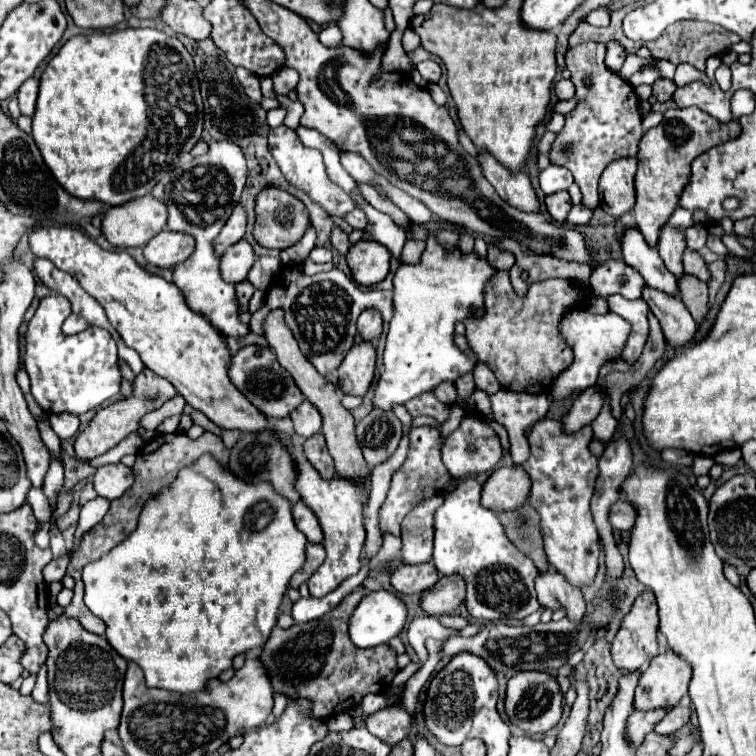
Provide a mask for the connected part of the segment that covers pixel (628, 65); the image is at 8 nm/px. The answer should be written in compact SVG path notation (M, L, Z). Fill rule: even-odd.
M629 55L627 59L625 59L625 63L623 63L623 67L621 67L621 71L617 73L619 77L623 77L625 81L629 81L631 79L631 75L635 73L635 71L639 71L639 67L643 67L643 65L647 65L647 63L653 63L655 59L639 59L637 55Z

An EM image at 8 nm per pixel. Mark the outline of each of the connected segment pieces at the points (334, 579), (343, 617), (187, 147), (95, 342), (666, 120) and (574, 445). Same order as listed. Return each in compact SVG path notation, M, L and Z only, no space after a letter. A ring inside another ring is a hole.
M281 433L283 445L289 449L297 463L297 491L301 493L301 499L313 509L313 513L319 517L321 529L323 529L323 545L327 551L327 559L323 565L311 575L307 581L311 597L325 597L327 593L335 591L347 577L359 573L361 569L361 557L363 557L363 545L365 545L365 527L363 527L363 507L367 503L367 489L361 489L359 485L353 485L347 479L335 477L331 481L323 481L315 469L311 469L311 463L305 459L305 455L293 447L291 439Z
M359 587L351 595L347 595L333 611L329 611L327 615L323 615L319 619L313 619L313 621L301 623L301 625L295 623L289 629L281 629L281 627L273 629L269 641L263 645L263 651L257 657L269 673L273 693L281 693L287 699L295 699L295 701L297 699L309 699L313 717L331 719L337 713L353 711L363 701L365 695L385 691L389 687L391 679L397 673L395 653L387 645L379 645L379 647L373 647L373 649L359 649L351 643L349 633L347 633L349 617L353 613L353 609L359 605L361 599L363 599L363 589Z
M123 29L113 33L93 33L89 37L71 37L45 65L33 115L33 139L47 167L67 193L79 199L97 199L115 207L147 195L159 179L175 167L177 157L183 155L183 151L189 153L201 139L203 127L197 125L203 125L203 101L195 65L185 45L157 29Z
M47 295L41 299L27 325L25 369L31 379L31 393L45 413L81 415L117 397L123 377L117 367L117 345L109 331L89 327L87 331L65 337L61 325L67 317L69 301L63 295Z
M687 107L687 109L667 109L663 113L663 121L657 127L651 127L643 135L637 153L639 161L639 169L635 175L637 203L633 207L633 215L637 221L637 229L643 233L649 245L657 245L659 229L677 209L681 193L691 177L691 161L697 155L705 153L707 149L739 137L739 133L741 125L737 121L721 123L709 113L701 111L699 107Z
M543 419L531 427L527 439L531 445L531 455L527 463L523 463L523 469L533 483L529 503L541 515L547 561L571 585L579 589L589 587L593 585L601 555L599 535L589 511L589 501L599 473L597 459L589 453L591 437L583 431L565 433L561 421Z

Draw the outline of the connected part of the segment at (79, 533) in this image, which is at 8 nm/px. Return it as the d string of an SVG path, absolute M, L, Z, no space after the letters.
M95 497L93 501L83 505L81 517L77 523L77 531L75 531L75 539L73 539L73 549L69 551L69 557L75 557L75 553L79 549L79 539L83 537L83 533L87 533L91 527L95 527L105 517L107 509L109 509L109 501L101 499L101 497Z

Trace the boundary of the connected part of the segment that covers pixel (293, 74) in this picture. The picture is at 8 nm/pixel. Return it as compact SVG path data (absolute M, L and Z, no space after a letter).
M281 67L277 73L271 75L273 85L275 85L275 93L277 95L289 95L291 89L295 89L297 81L299 81L299 73L287 67Z

